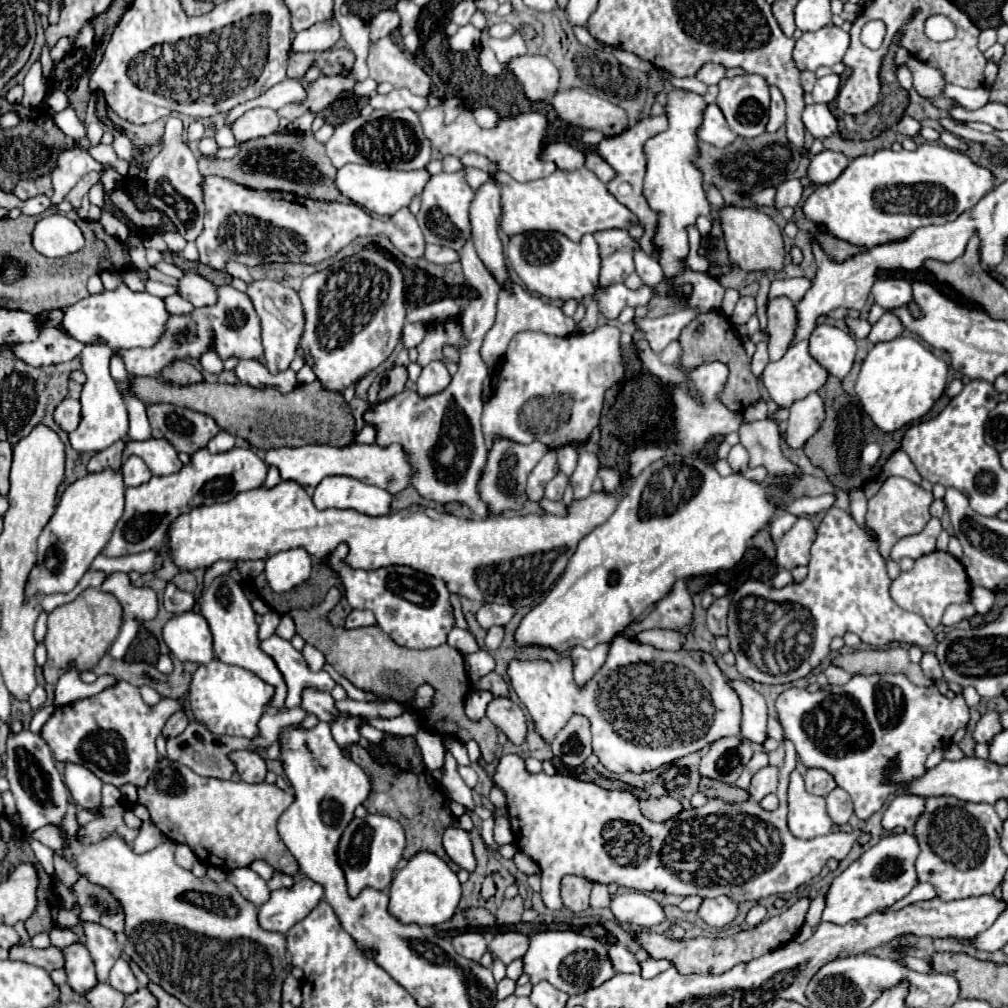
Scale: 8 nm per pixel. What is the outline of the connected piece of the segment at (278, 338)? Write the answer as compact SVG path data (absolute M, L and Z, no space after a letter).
M272 280L254 282L254 286L248 286L248 290L250 288L252 288L254 308L262 320L262 344L264 344L266 366L272 374L284 372L284 370L288 370L290 362L296 356L300 338L302 338L302 330L304 330L304 312L300 306L300 298L292 288L286 288L286 286L284 286L284 294L282 294L282 284L272 282Z

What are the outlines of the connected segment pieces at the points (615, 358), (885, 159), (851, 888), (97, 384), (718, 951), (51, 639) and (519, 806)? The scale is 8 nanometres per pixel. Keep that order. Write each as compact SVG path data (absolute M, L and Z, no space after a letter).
M600 326L590 334L548 336L544 332L518 332L498 366L498 388L486 400L482 412L482 432L488 450L496 438L508 438L512 442L530 444L536 438L548 448L560 448L570 442L586 442L592 430L598 426L604 392L624 376L624 362L620 352L620 330L616 326Z
M920 142L916 150L878 150L872 156L860 156L850 162L844 174L830 184L818 186L804 202L804 214L814 224L824 224L830 234L858 246L880 246L908 238L916 228L930 224L946 224L978 204L994 188L994 174L976 164L968 154L952 148L938 146L938 142Z
M910 832L884 836L876 846L866 850L856 862L852 862L830 886L826 894L826 908L822 914L822 922L832 924L848 924L850 920L864 918L884 906L892 906L896 900L904 898L916 884L914 862L920 848L916 846L916 838Z
M106 342L84 344L80 352L82 372L88 376L88 382L82 388L82 420L80 426L70 434L70 444L78 452L100 452L128 434L128 408L126 402L110 374L110 358L114 350Z
M800 898L796 904L792 904L782 914L768 918L750 930L744 930L744 932L738 932L738 934L732 934L726 938L704 938L702 936L702 938L694 938L694 940L670 940L666 936L648 934L648 932L640 932L636 938L642 944L642 948L646 948L650 952L652 958L672 960L674 966L682 974L722 974L740 962L760 958L760 956L784 946L786 942L790 942L800 932L808 908L810 908L810 898Z
M88 588L76 600L54 608L48 614L48 632L44 636L44 646L48 650L48 660L44 664L44 678L48 684L56 684L60 674L70 662L76 662L78 670L92 670L106 650L116 640L122 626L122 606L120 602L102 590Z
M786 742L786 762L780 768L782 776L782 802L774 812L760 808L756 802L746 800L740 804L728 804L724 800L708 800L702 808L682 810L676 818L666 822L652 822L648 820L638 804L636 796L628 790L602 790L594 782L582 782L578 778L566 774L548 776L544 772L530 774L524 766L524 760L514 758L508 760L508 754L498 760L494 784L506 792L506 808L508 820L516 838L518 850L524 850L532 860L540 866L541 897L552 910L564 909L560 896L560 880L566 874L576 874L588 878L592 882L610 884L616 882L618 886L634 888L640 892L666 892L676 896L690 896L698 894L702 898L714 896L728 896L734 902L744 900L760 900L774 894L792 892L804 882L812 880L826 866L828 858L842 860L850 852L850 846L858 838L858 830L854 832L832 832L828 836L820 836L814 840L800 840L790 834L786 816L788 816L788 774L796 768L796 750L792 742Z

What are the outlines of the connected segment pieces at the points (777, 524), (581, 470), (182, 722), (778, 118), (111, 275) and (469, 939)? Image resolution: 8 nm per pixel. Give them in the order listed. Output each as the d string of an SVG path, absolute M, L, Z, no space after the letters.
M784 512L784 514L776 516L776 518L772 520L772 524L770 524L770 536L772 536L772 542L776 544L776 542L782 538L782 534L788 532L788 530L794 526L796 520L798 520L798 518L796 518L794 514L790 514L790 512Z
M572 444L578 450L578 466L570 478L576 498L586 498L592 492L592 482L598 472L598 456L588 452L582 444Z
M176 712L168 718L166 726L164 726L164 738L172 738L176 734L180 734L184 730L184 726L188 726L188 716L184 712Z
M776 86L770 88L770 94L772 94L772 102L770 102L770 120L768 120L766 130L768 130L768 132L776 132L776 130L784 124L784 120L786 120L786 102L784 102L782 92L780 92Z
M108 270L100 272L100 280L102 280L102 284L104 284L106 290L114 290L122 282L122 278L120 278L118 272L108 272Z
M464 932L452 938L452 944L456 948L456 952L468 960L480 962L480 958L488 952L486 946L486 938L480 932Z

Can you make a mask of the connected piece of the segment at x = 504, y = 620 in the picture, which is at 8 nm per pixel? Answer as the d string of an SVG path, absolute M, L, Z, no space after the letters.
M482 604L476 612L476 620L478 624L488 630L492 626L504 626L510 622L510 618L514 616L514 608L508 604Z

